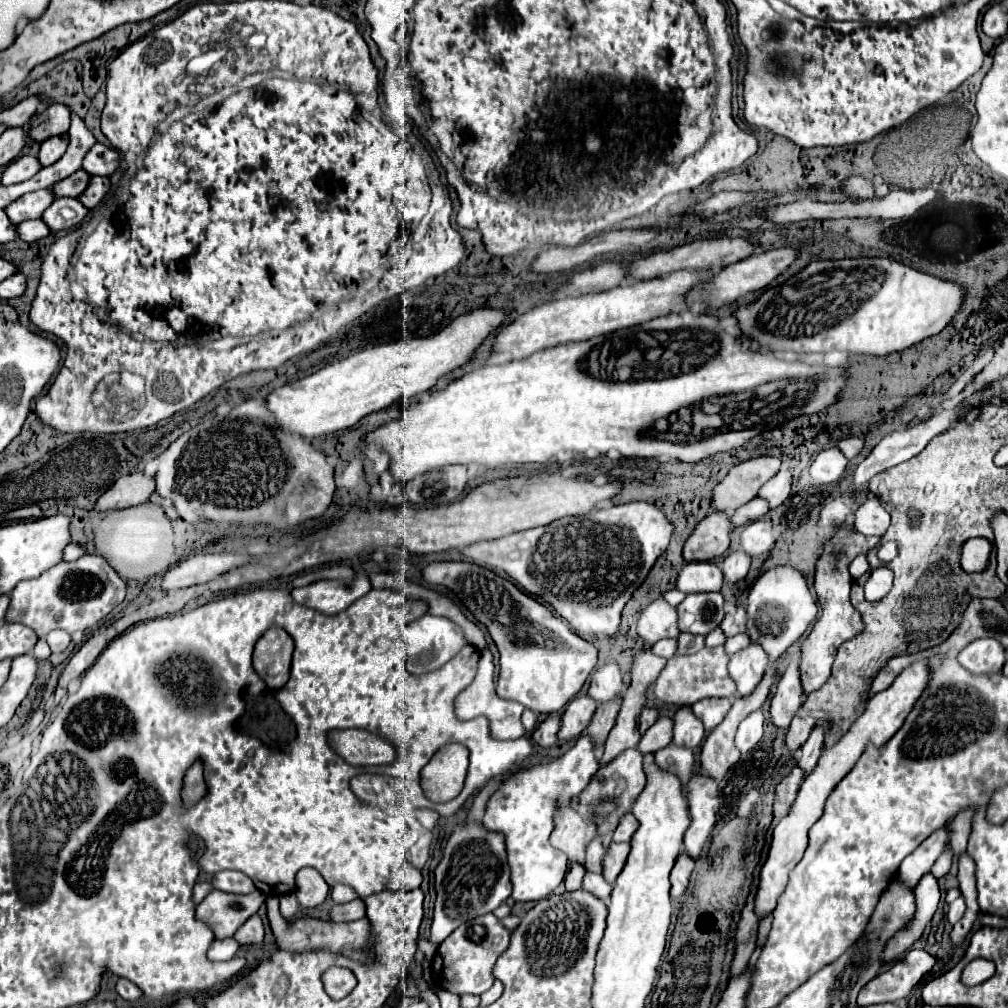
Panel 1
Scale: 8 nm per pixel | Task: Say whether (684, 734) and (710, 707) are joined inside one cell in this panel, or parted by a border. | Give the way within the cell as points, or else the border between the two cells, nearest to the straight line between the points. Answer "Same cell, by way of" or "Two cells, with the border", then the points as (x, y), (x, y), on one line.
Two cells, with the border (689, 706), (693, 714), (703, 723), (707, 734)

